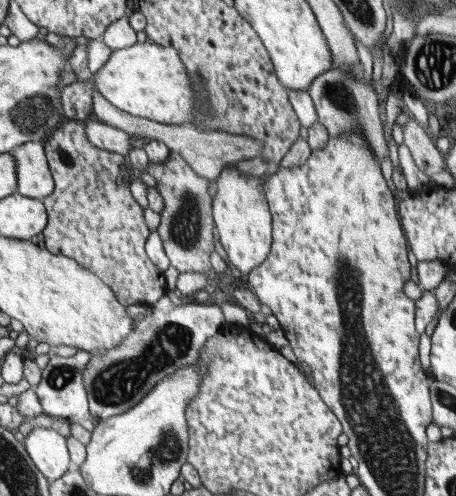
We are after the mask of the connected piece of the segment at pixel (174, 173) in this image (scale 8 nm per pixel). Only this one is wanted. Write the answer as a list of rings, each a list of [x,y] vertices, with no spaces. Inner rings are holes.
[[[172,152],[165,164],[151,164],[146,169],[155,180],[156,189],[164,200],[163,210],[160,212],[160,225],[157,232],[162,237],[166,255],[170,258],[170,265],[180,273],[201,272],[212,273],[211,253],[215,248],[213,236],[214,216],[211,216],[211,196],[209,196],[209,179],[198,176],[189,164]]]

